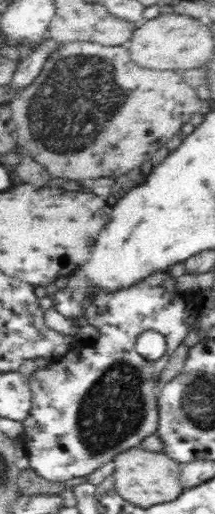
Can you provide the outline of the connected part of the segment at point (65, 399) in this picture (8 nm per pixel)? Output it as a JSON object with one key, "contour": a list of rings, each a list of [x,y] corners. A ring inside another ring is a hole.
{"contour":[[[169,273],[160,274],[159,276],[152,276],[149,279],[145,279],[143,283],[139,285],[133,285],[129,289],[124,291],[117,291],[117,293],[101,293],[95,297],[93,305],[87,309],[85,313],[85,320],[94,327],[97,327],[99,331],[99,337],[90,344],[83,342],[83,347],[79,351],[79,355],[70,356],[63,355],[59,358],[54,359],[52,365],[45,367],[45,369],[37,369],[28,378],[28,382],[32,391],[32,407],[29,413],[29,417],[22,421],[23,431],[27,434],[25,441],[27,441],[27,451],[29,451],[29,465],[31,469],[47,481],[65,483],[68,480],[74,478],[85,478],[90,474],[94,473],[97,469],[100,469],[105,464],[113,461],[113,456],[120,451],[125,451],[127,448],[135,447],[139,445],[140,441],[148,435],[156,433],[156,427],[158,426],[158,410],[156,409],[156,397],[157,390],[159,389],[159,373],[165,368],[167,362],[173,351],[183,344],[184,338],[187,336],[189,331],[197,325],[197,316],[199,315],[199,305],[196,301],[192,300],[187,295],[177,295],[174,283],[176,282]],[[153,330],[157,333],[161,333],[166,339],[166,350],[165,355],[162,358],[156,359],[155,361],[146,360],[142,355],[139,355],[136,350],[137,337],[144,331]]]}

